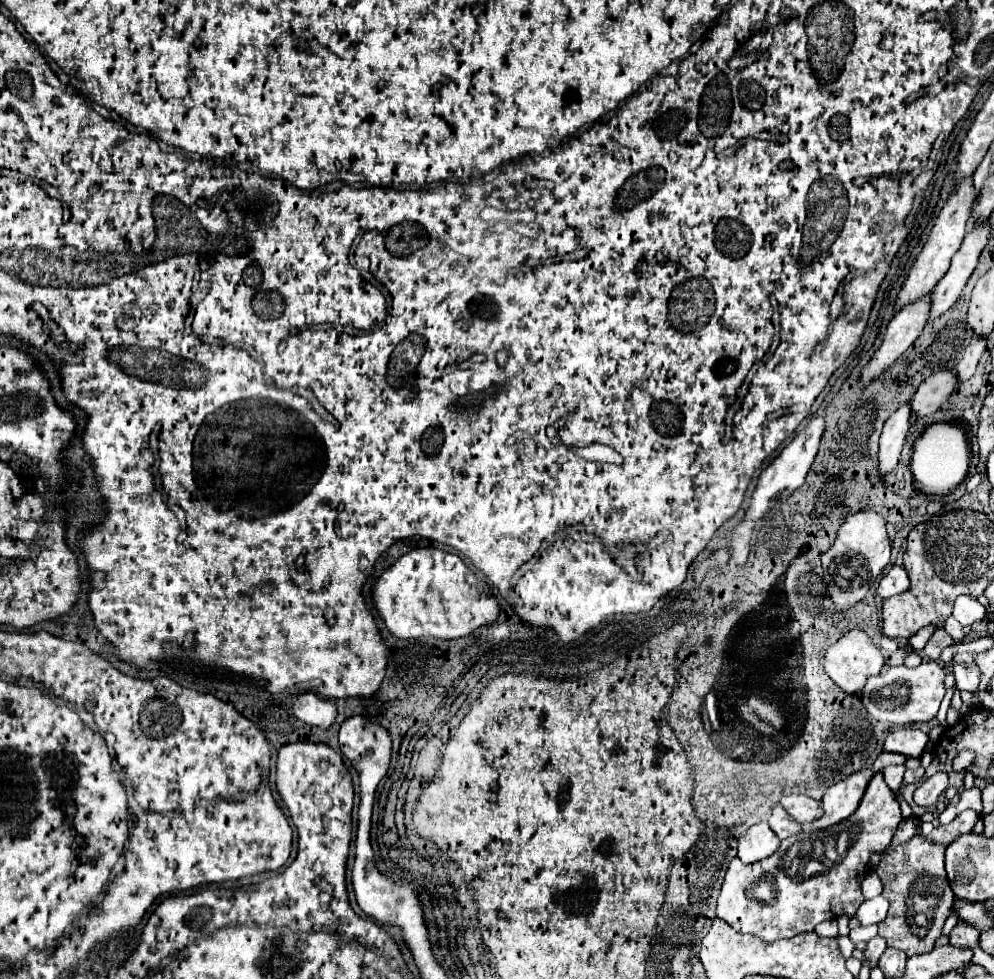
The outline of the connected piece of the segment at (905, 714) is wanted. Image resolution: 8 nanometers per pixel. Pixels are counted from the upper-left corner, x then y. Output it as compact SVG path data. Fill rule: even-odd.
M934 660L922 662L918 668L906 668L906 666L886 666L878 676L872 676L864 690L862 690L862 702L864 708L880 722L892 722L892 724L912 724L912 722L928 722L932 720L942 704L942 698L946 694L944 686L944 672L946 666L936 664Z

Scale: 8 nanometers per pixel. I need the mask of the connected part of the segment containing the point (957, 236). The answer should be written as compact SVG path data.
M970 178L962 180L958 184L958 188L950 194L946 206L942 208L942 212L938 214L936 218L936 224L922 248L922 252L918 254L918 258L914 260L900 292L898 292L898 298L896 298L896 304L894 304L894 314L900 312L900 308L904 308L906 304L912 304L914 300L920 300L922 296L930 294L934 290L934 286L938 284L938 280L948 272L950 268L950 260L952 256L956 254L956 250L960 248L964 236L966 236L966 224L968 224L968 218L970 218L970 206L974 204L974 188L972 188L972 182Z

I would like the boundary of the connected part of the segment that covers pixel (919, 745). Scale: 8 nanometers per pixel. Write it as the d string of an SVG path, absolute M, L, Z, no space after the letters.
M902 728L902 730L894 730L888 734L884 742L884 750L898 752L910 758L918 758L926 744L928 744L928 734L924 734L922 730Z

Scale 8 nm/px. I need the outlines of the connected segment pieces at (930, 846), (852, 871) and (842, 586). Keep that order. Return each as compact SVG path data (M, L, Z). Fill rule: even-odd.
M964 810L948 826L934 828L930 836L916 834L910 842L896 846L882 858L876 872L882 878L882 884L884 884L882 896L890 902L890 910L888 910L888 916L878 924L880 928L878 934L886 940L890 948L904 950L908 956L926 954L934 950L934 944L942 934L942 926L946 918L950 916L950 910L956 898L948 884L948 876L944 870L944 852L952 840L964 834L970 834L976 820L978 820L978 814L974 810ZM916 882L928 882L928 894L924 894L924 900L922 900L922 894L916 892ZM920 912L924 912L924 918L918 916ZM918 918L924 922L924 926L918 924ZM912 920L914 924L908 924Z
M874 774L868 782L858 810L850 818L828 830L800 832L798 836L790 836L780 844L780 850L766 860L742 864L738 858L734 858L728 864L718 896L718 918L728 920L730 926L734 926L742 934L758 936L764 942L774 942L810 932L816 928L816 924L834 920L840 914L854 916L858 906L864 902L860 884L868 870L868 858L872 852L882 852L890 846L900 820L900 804L896 802L894 792L884 782L884 774ZM766 878L772 878L774 900L754 900L754 888Z
M876 512L848 514L838 530L836 542L832 544L828 554L822 556L828 594L832 596L836 608L846 610L848 606L860 602L888 562L890 562L890 540L886 534L884 518Z

